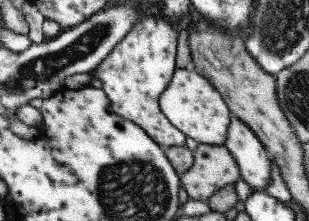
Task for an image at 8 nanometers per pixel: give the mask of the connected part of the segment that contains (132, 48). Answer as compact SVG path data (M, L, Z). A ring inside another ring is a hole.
M143 16L136 22L113 50L91 73L74 74L60 80L61 87L79 90L89 86L90 74L101 82L106 94L109 110L134 122L159 147L183 146L185 135L177 130L158 107L158 96L165 90L175 67L175 49L178 29L161 17Z

